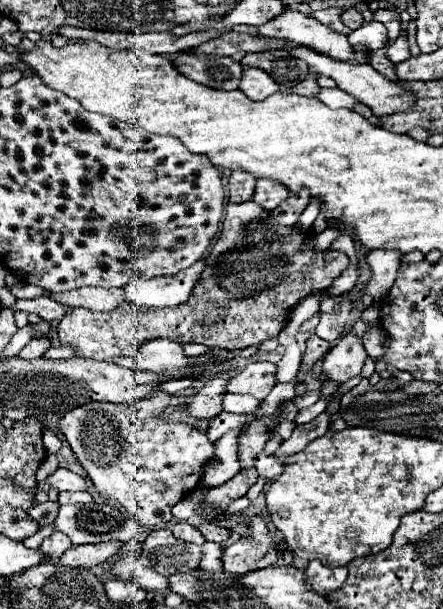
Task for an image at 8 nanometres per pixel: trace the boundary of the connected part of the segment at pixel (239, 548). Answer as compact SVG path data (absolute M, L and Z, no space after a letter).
M251 517L249 533L241 541L229 545L223 551L221 555L223 571L241 577L245 573L265 569L277 563L275 543L271 539L273 535L267 529L267 523L261 517Z

